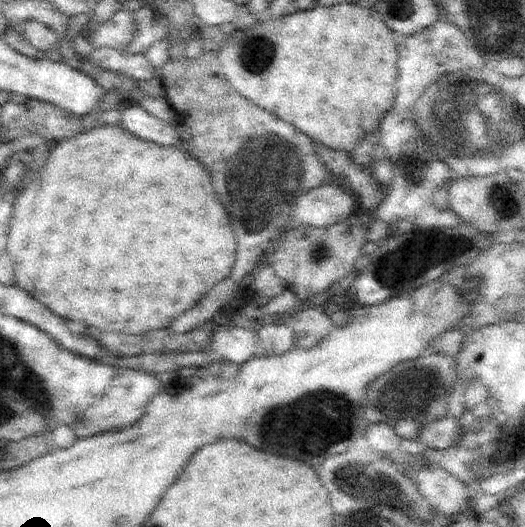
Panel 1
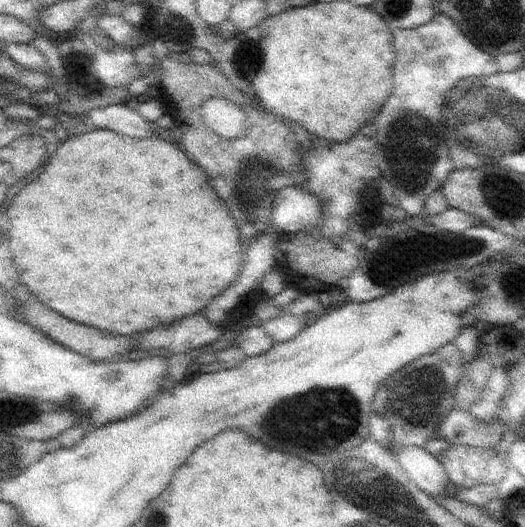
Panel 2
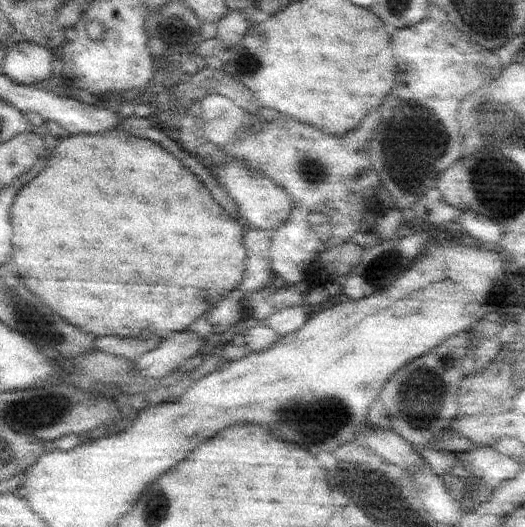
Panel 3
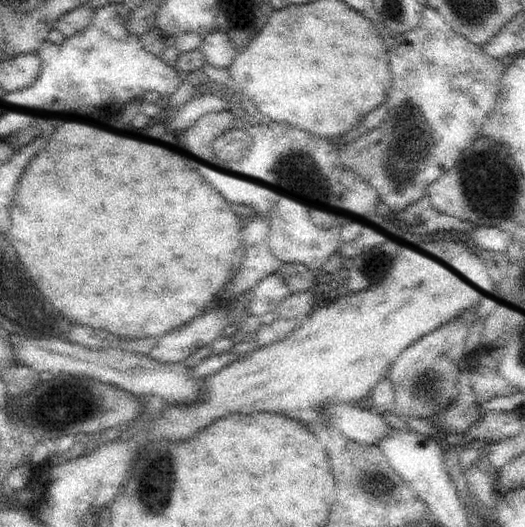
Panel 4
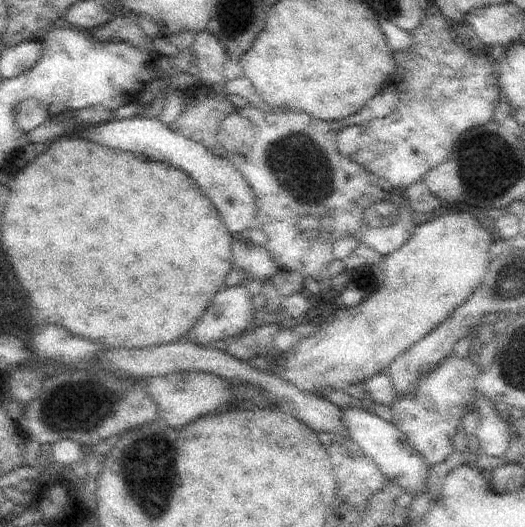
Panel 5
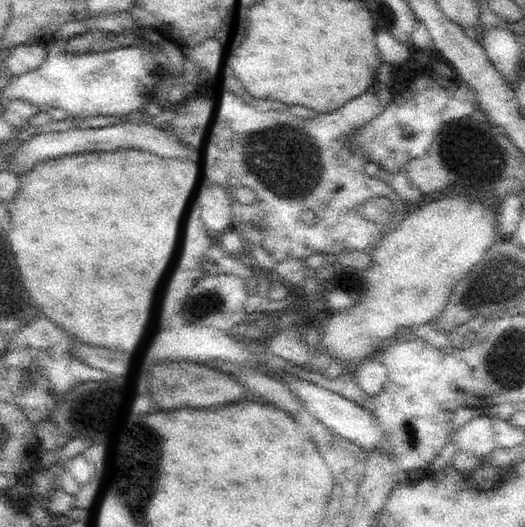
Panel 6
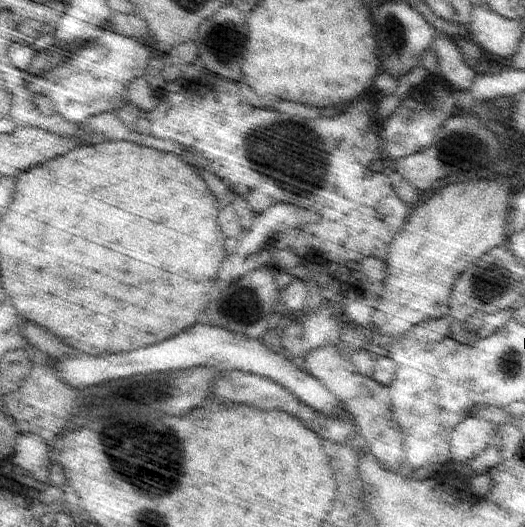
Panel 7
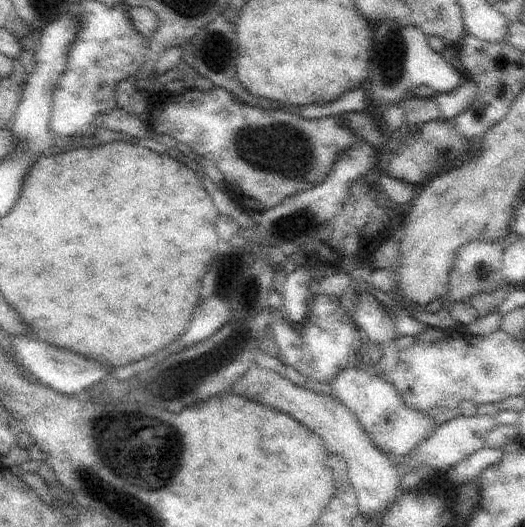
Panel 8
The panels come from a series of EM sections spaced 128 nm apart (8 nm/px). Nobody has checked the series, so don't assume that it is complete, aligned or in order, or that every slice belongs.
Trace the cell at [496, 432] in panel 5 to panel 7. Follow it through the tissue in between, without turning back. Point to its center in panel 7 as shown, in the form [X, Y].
[472, 436]

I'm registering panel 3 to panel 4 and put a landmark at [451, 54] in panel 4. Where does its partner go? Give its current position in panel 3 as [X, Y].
[454, 47]

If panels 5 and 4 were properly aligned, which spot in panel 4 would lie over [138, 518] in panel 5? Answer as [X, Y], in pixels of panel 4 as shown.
[140, 513]

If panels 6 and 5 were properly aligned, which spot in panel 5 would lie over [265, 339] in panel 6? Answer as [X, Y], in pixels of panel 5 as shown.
[282, 344]

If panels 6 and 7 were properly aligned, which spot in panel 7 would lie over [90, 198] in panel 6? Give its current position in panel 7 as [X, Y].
[79, 195]

